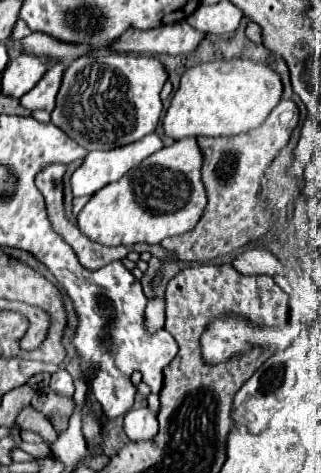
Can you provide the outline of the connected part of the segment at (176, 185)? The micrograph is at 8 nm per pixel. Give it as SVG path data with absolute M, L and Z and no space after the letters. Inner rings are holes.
M184 138L154 152L118 182L98 190L78 214L78 228L82 234L86 234L86 238L102 246L132 246L138 242L160 244L164 238L192 230L202 218L206 202L206 188L202 184L202 152L194 138Z

